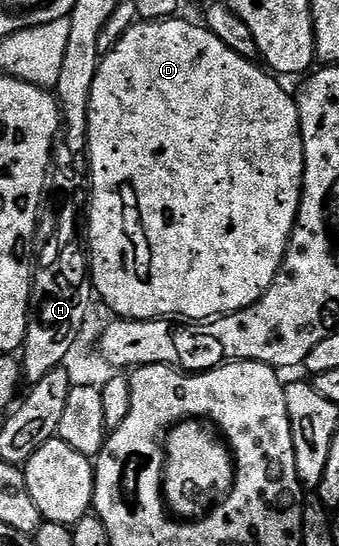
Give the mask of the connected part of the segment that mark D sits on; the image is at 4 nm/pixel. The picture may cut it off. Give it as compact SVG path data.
M181 19L134 24L131 30L127 30L127 34L123 34L123 38L119 38L115 50L102 56L95 82L91 86L87 153L89 178L91 189L93 188L93 197L89 200L89 220L87 219L91 279L99 300L114 312L114 317L123 320L180 318L185 322L208 322L218 316L230 316L233 312L250 308L267 294L267 290L275 282L293 228L297 224L297 211L301 205L301 188L305 184L305 155L294 93L289 93L281 85L284 83L276 75L266 71L260 63L235 54L231 46L219 42L219 38L211 34L209 28Z

